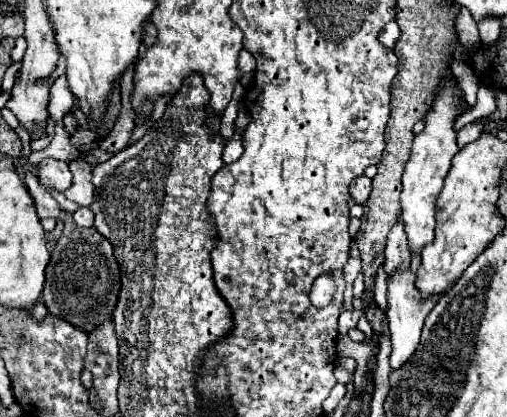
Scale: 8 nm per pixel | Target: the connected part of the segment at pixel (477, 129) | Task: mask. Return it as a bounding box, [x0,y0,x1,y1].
[457,121,483,147]

